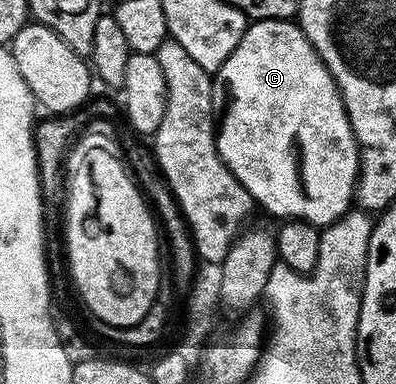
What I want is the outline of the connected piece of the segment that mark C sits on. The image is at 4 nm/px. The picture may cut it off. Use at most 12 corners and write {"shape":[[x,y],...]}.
{"shape":[[252,21],[215,143],[252,203],[320,228],[359,151],[303,29]]}

